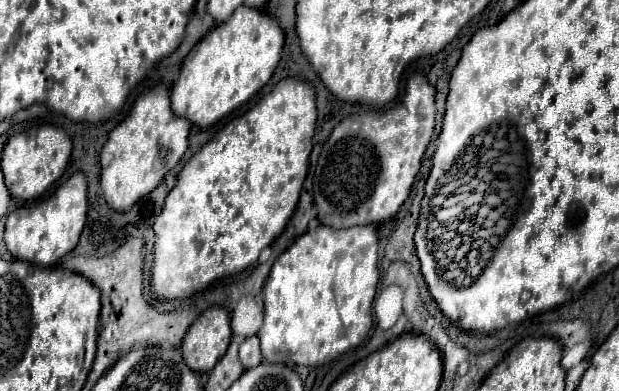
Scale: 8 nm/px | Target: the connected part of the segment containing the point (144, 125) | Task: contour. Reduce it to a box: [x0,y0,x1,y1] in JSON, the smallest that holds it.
[101,85,191,211]

